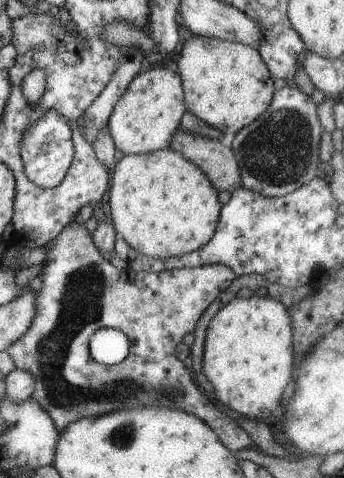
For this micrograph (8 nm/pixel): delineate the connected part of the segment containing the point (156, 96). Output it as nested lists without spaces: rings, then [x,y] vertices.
[[[158,65],[145,67],[130,81],[124,94],[116,101],[107,120],[107,129],[114,147],[123,154],[142,154],[170,148],[172,133],[179,127],[186,109],[181,78]]]

